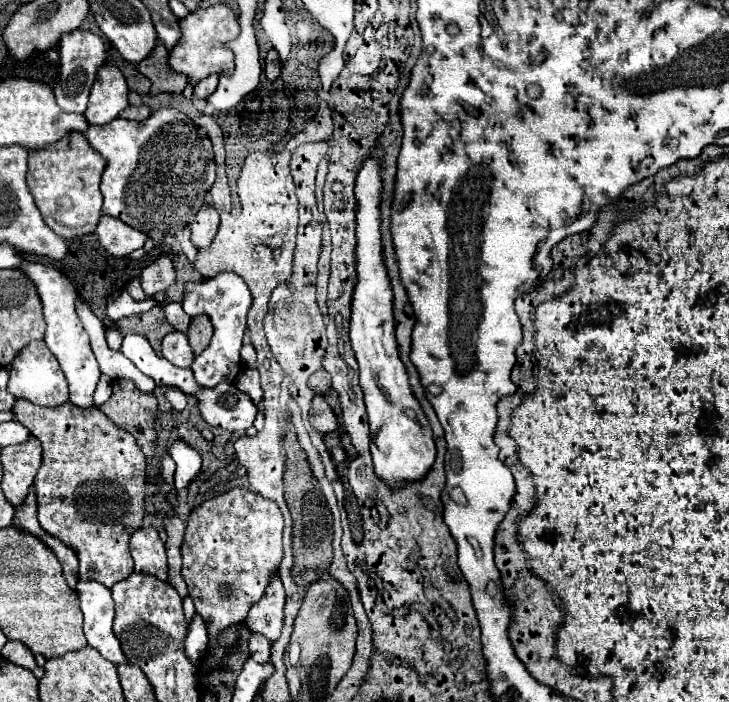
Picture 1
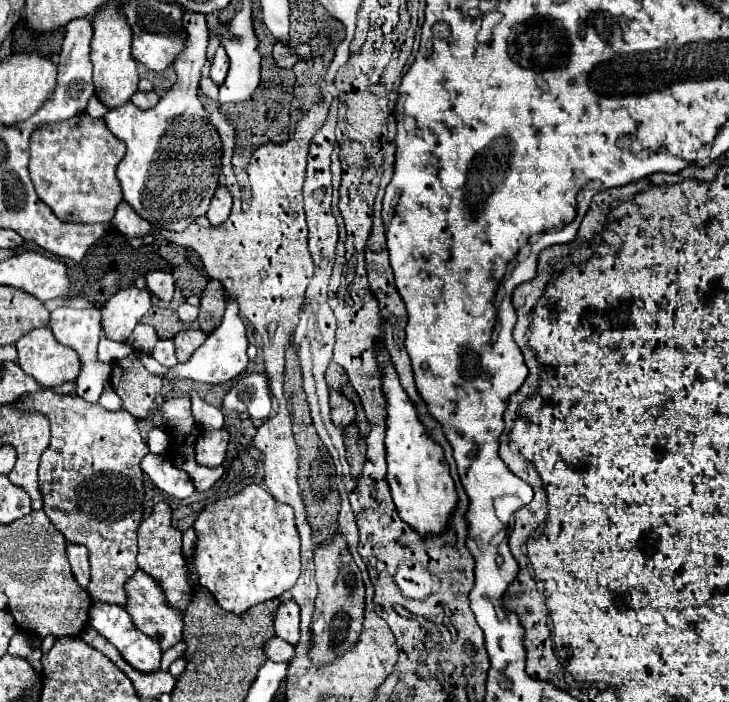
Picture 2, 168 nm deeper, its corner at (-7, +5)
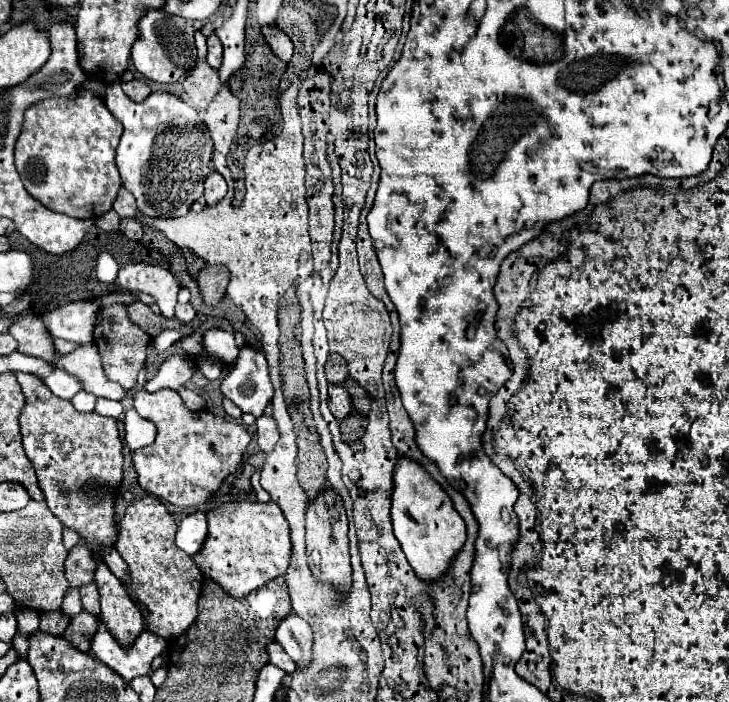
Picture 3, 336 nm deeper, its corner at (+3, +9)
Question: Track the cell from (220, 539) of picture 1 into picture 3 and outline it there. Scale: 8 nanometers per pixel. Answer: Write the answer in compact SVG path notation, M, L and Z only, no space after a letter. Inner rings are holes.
M223 503L207 513L207 523L209 537L193 561L205 577L221 583L229 595L247 595L255 587L285 575L291 561L291 541L287 519L277 503Z

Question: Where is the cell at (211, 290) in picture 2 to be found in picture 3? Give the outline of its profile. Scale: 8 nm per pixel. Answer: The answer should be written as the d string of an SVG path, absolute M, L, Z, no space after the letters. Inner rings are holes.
M205 265L197 275L197 283L199 283L199 289L201 289L205 303L215 305L225 295L225 289L229 283L229 271L225 267Z

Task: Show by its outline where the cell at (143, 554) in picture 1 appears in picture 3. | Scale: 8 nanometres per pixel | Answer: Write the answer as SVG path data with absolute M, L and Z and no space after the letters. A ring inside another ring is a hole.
M145 495L125 509L117 529L119 533L115 547L129 571L127 593L133 601L145 605L141 607L147 609L147 615L143 617L145 627L167 641L183 635L197 619L197 599L203 585L203 573L195 561L175 545L175 519L157 497Z

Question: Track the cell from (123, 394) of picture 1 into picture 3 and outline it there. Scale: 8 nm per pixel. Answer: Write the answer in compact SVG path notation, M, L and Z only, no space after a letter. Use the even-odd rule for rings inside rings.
M123 303L107 305L97 311L93 337L95 337L95 345L99 349L99 355L101 355L105 377L109 381L119 383L123 389L131 391L137 383L137 375L139 375L141 367L145 365L147 347L151 343L151 337L141 327L131 323L131 319L127 315L127 305L123 305Z

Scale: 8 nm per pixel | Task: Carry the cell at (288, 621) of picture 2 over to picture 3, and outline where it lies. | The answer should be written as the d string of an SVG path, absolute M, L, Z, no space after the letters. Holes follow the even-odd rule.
M289 613L277 629L277 643L295 661L297 669L307 669L313 663L313 631L307 621Z

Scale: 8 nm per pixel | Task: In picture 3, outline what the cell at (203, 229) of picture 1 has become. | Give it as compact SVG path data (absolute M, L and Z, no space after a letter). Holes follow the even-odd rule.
M213 171L205 179L205 201L207 201L207 205L213 205L213 203L221 201L225 197L225 193L227 193L225 179L217 171Z

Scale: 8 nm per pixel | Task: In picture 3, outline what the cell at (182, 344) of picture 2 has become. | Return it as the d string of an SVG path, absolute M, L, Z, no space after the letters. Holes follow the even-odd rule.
M193 333L189 337L183 337L183 341L179 343L181 351L187 353L187 355L193 355L193 357L199 357L201 355L201 349L203 349L203 335L201 333Z

